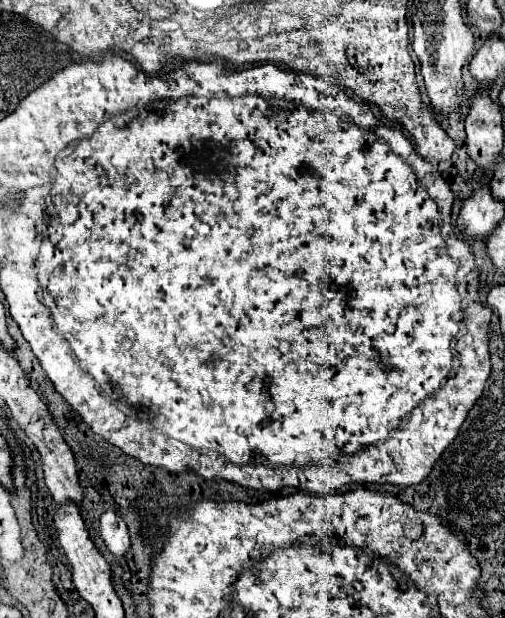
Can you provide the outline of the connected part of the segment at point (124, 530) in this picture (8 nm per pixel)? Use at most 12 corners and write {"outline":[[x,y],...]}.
{"outline":[[114,511],[100,517],[98,535],[106,549],[122,559],[130,535]]}

